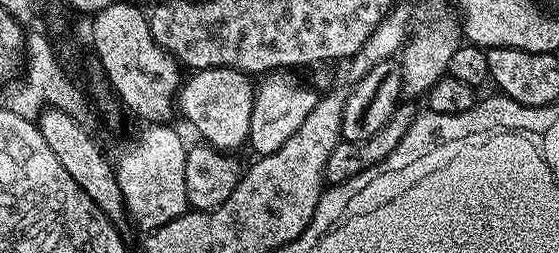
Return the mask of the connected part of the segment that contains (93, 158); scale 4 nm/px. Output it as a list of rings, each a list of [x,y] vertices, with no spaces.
[[[46,107],[36,118],[35,123],[37,129],[43,134],[43,142],[47,142],[55,158],[63,162],[63,170],[67,170],[67,174],[71,174],[71,178],[75,178],[75,182],[83,186],[83,190],[99,206],[99,210],[103,210],[103,214],[107,214],[107,218],[111,221],[121,222],[121,219],[124,221],[127,213],[123,190],[119,190],[117,170],[111,163],[110,157],[108,160],[101,153],[97,146],[98,139],[91,134],[86,134],[75,118],[61,108]]]

